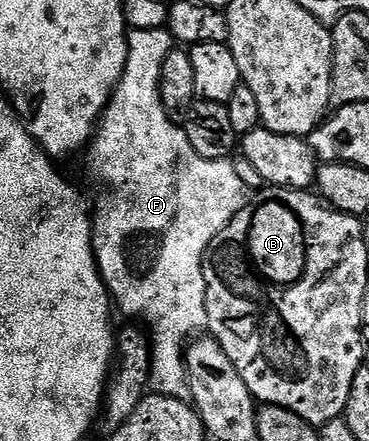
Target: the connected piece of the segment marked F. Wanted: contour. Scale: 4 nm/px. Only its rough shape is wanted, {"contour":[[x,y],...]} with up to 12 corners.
{"contour":[[168,29],[129,31],[87,148],[93,256],[185,399],[203,256],[247,202],[167,117]]}

